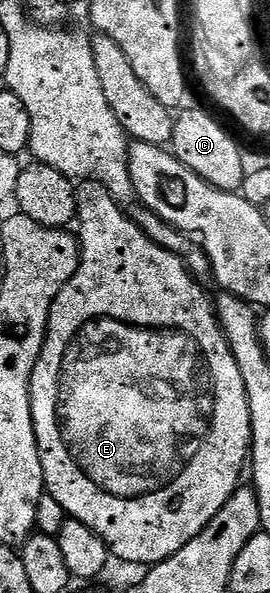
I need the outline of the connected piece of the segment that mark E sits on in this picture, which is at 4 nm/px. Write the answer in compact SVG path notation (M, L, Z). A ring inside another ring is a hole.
M98 180L80 181L75 188L75 202L77 203L76 223L81 224L81 232L79 231L81 263L77 266L77 273L65 283L63 290L59 290L59 294L53 299L43 350L39 354L39 362L35 362L35 370L31 370L29 393L31 394L31 422L35 422L35 446L39 446L39 462L43 462L45 491L51 498L55 498L55 502L59 502L59 506L63 506L66 517L83 522L83 526L95 530L95 534L103 538L103 542L116 559L118 556L129 564L152 566L171 558L171 554L183 550L183 546L187 546L187 542L191 542L191 538L200 534L209 525L211 518L215 518L215 514L223 510L231 494L235 494L235 490L242 487L241 471L244 468L246 471L253 450L251 402L247 402L247 386L243 383L243 374L235 362L235 354L231 354L231 346L223 334L221 324L217 321L214 301L211 296L209 300L208 294L197 285L200 283L186 268L185 261L173 252L168 252L165 248L151 242L151 238L147 238L144 230L138 227L136 219L130 213L128 216L121 209L124 207ZM104 316L109 320L101 320ZM153 328L174 328L177 332L156 332ZM181 332L186 332L190 337L184 336ZM196 343L205 355L205 364L209 367L210 378L213 379L213 392L209 389L209 376L201 365L201 352L197 349ZM121 496L141 497L138 500L124 500Z

